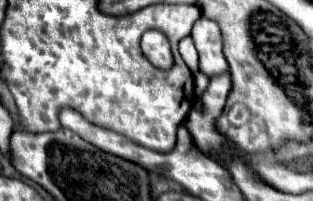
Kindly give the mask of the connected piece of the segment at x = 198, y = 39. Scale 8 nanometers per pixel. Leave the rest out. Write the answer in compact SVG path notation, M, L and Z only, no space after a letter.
M199 17L193 25L191 37L199 55L199 69L207 75L221 75L228 70L228 63L223 53L223 41L219 25L207 17Z

